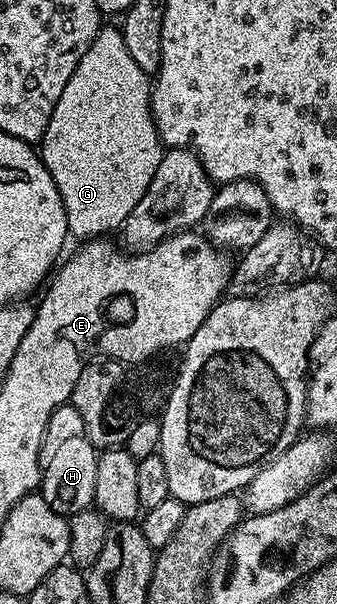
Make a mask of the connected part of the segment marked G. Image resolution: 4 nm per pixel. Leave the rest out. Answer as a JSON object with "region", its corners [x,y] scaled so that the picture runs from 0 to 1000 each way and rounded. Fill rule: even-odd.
{"region":[[[315,41],[294,50],[273,75],[261,75],[261,88],[249,88],[249,94],[237,94],[237,108],[226,108],[226,121],[214,121],[214,127],[202,127],[202,141],[190,141],[190,154],[178,154],[178,167],[166,167],[154,200],[142,200],[142,214],[119,232],[119,255],[125,272],[136,275],[142,286],[154,286],[154,300],[166,300],[166,313],[178,313],[178,326],[190,333],[190,353],[202,366],[202,384],[217,394],[223,389],[231,399],[315,392],[329,387],[323,382],[347,384],[371,369],[380,353],[392,353],[392,346],[404,346],[404,333],[415,333],[427,326],[451,293],[463,293],[463,273],[475,273],[481,265],[487,238],[469,225],[469,215],[457,205],[457,182],[445,177],[448,149],[448,132],[427,121],[427,114],[415,114],[415,108],[404,108],[392,88],[380,88],[380,75],[368,75],[359,50]]]}

